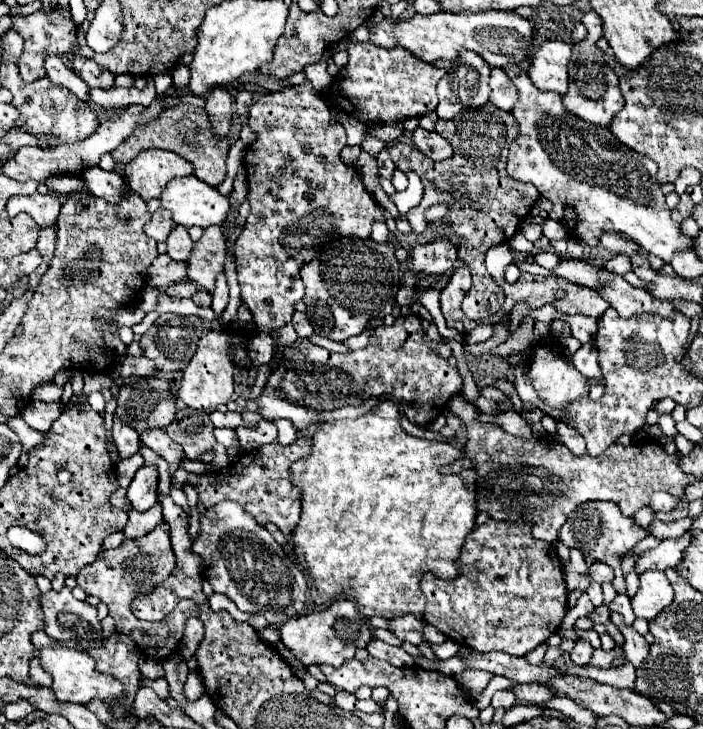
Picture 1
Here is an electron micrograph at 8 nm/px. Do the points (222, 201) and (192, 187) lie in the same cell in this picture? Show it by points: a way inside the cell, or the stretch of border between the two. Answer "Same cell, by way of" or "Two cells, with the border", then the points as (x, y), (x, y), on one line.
Same cell, by way of (207, 192)

